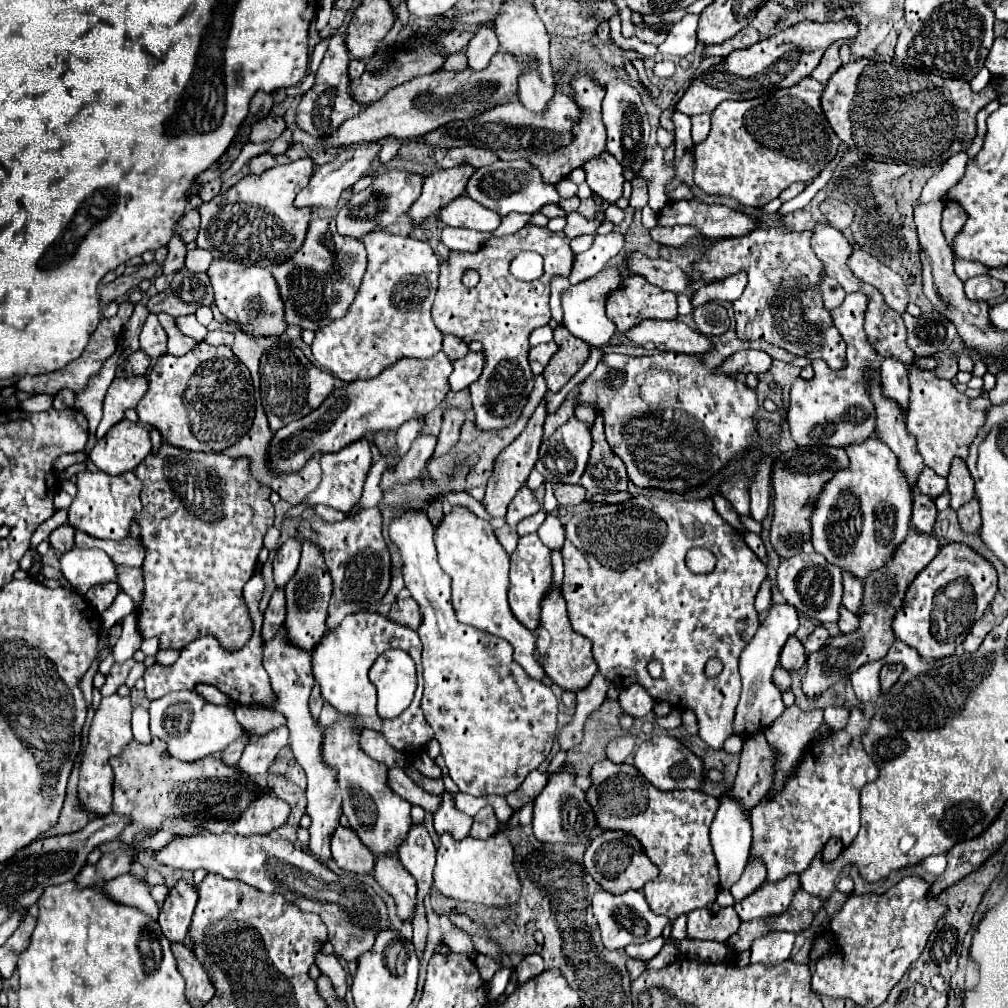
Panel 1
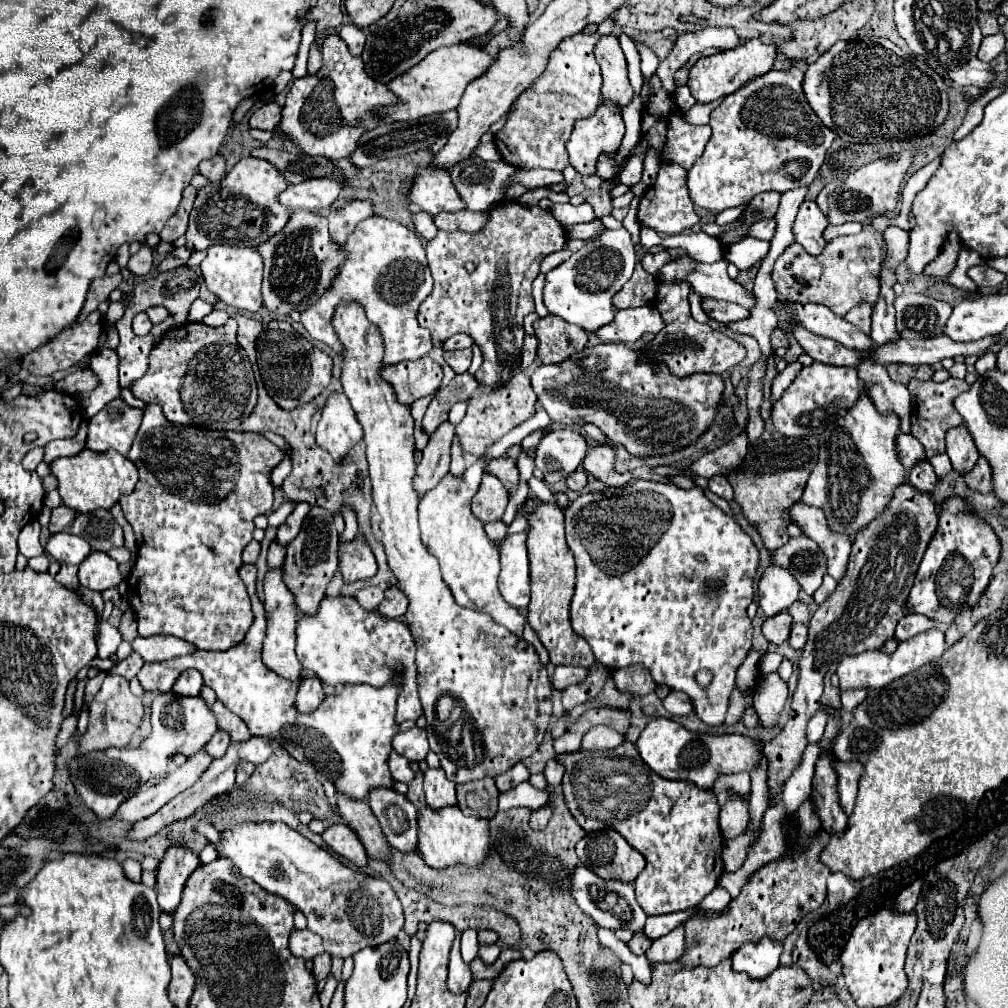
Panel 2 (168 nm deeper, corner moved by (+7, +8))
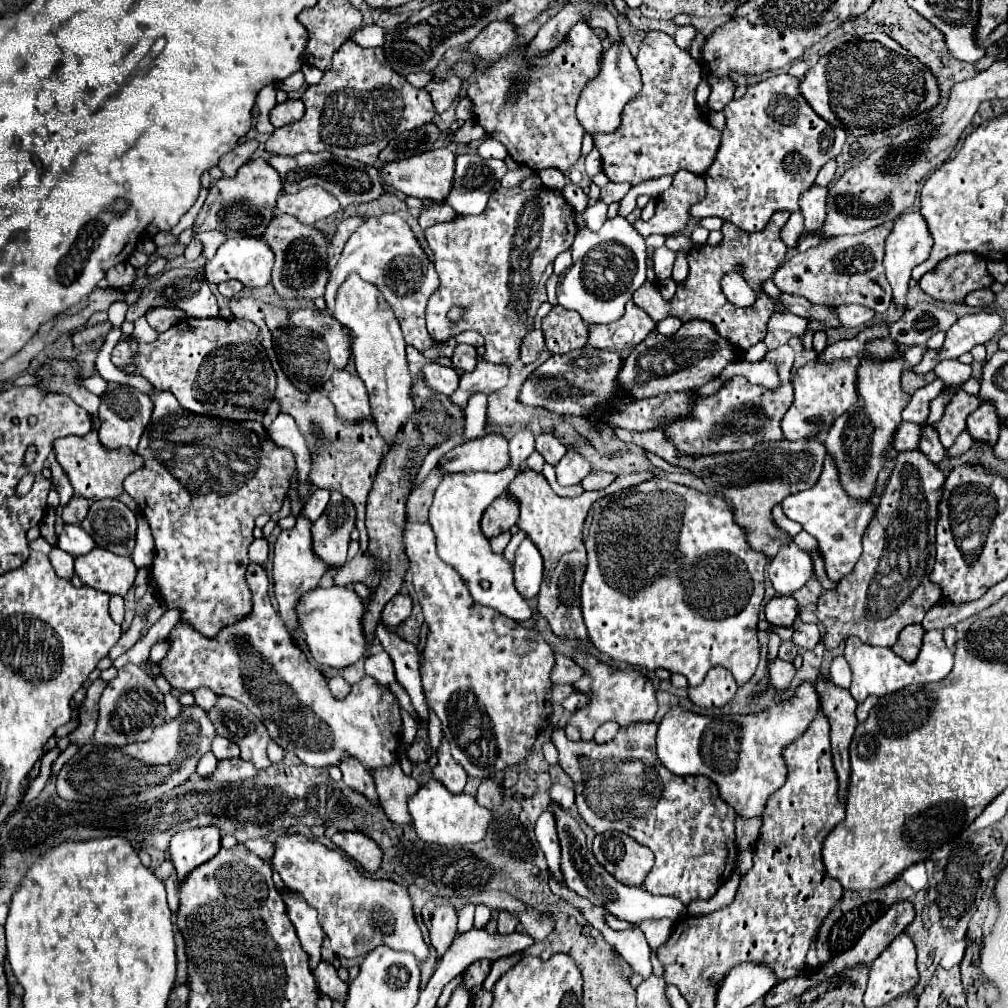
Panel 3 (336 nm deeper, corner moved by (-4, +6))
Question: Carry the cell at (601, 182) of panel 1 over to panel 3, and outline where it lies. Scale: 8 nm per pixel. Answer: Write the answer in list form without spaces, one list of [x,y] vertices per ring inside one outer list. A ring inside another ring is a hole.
[[[625,44],[609,46],[601,58],[599,76],[585,86],[583,96],[579,98],[577,104],[577,120],[581,122],[585,132],[589,132],[591,136],[595,136],[595,132],[603,134],[615,132],[619,128],[623,108],[631,98],[635,98],[635,94],[639,94],[639,86],[641,86],[639,68],[635,66],[635,58],[629,54],[627,46]]]

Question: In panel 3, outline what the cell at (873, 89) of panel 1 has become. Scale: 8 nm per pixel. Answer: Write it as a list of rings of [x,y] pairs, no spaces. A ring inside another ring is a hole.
[[[873,32],[847,42],[831,50],[831,54],[819,58],[819,62],[805,74],[801,94],[807,102],[811,102],[811,108],[821,118],[831,122],[833,126],[839,126],[841,130],[847,130],[849,134],[863,136],[875,130],[889,130],[903,120],[933,110],[939,104],[939,82],[931,74],[931,70],[927,70],[927,66],[923,66],[923,62],[919,62],[909,50],[903,50],[903,46],[899,46],[887,34]]]

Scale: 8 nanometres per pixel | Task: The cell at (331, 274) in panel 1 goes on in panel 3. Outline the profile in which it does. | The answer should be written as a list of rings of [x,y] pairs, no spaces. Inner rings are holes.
[[[277,214],[267,226],[263,240],[275,254],[275,266],[271,272],[271,284],[275,292],[285,300],[313,302],[325,294],[325,286],[329,282],[329,266],[327,266],[327,238],[313,224],[303,224],[291,214]]]

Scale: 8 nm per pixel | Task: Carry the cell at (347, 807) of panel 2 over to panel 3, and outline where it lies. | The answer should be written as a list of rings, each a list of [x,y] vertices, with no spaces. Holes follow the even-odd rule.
[[[345,758],[339,768],[341,768],[341,772],[343,772],[343,782],[345,782],[351,790],[363,794],[369,802],[377,802],[377,792],[375,792],[373,776],[371,776],[357,760]]]

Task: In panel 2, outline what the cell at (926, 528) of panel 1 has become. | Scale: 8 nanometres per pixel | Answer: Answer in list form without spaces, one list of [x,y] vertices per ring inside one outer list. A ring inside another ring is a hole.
[[[920,460],[910,468],[908,480],[910,480],[912,486],[920,488],[922,492],[932,492],[938,478],[936,478],[936,472],[934,472],[930,460]]]

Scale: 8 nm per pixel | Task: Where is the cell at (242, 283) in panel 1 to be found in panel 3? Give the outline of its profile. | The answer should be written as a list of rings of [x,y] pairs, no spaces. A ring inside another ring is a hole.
[[[231,238],[223,242],[213,260],[205,264],[205,278],[211,284],[219,284],[225,280],[239,280],[247,288],[263,288],[269,284],[273,268],[273,252],[261,238]]]

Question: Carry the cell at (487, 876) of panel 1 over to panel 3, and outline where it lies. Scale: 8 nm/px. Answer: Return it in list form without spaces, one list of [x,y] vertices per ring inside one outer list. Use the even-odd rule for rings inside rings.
[[[431,778],[425,782],[415,796],[409,798],[409,812],[413,816],[413,826],[419,838],[427,844],[437,846],[463,846],[481,842],[487,834],[487,826],[491,822],[491,810],[479,806],[469,794],[451,794],[443,788],[441,782]]]

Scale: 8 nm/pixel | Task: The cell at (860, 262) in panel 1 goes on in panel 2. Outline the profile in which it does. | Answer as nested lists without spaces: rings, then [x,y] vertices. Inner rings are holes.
[[[862,230],[854,236],[838,236],[830,240],[818,256],[808,254],[798,242],[790,244],[774,262],[772,280],[778,296],[784,296],[786,300],[800,300],[802,304],[826,304],[832,312],[844,316],[860,302],[876,304],[880,296],[880,268],[880,240],[872,230]]]

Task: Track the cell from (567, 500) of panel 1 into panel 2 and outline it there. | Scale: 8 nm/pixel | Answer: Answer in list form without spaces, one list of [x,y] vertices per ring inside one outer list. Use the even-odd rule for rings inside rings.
[[[578,468],[576,472],[572,472],[572,476],[566,478],[568,488],[574,490],[574,492],[580,492],[580,490],[586,486],[586,482],[588,482],[588,474],[586,474],[582,468]]]

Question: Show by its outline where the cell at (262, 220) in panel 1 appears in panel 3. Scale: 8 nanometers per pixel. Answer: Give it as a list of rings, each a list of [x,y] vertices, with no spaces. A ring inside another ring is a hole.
[[[255,158],[247,164],[243,164],[235,178],[221,178],[213,182],[209,188],[209,196],[205,200],[205,206],[201,208],[193,230],[195,232],[209,232],[219,230],[227,238],[233,236],[257,236],[261,238],[263,230],[267,228],[267,222],[275,216],[277,198],[283,192],[283,182],[279,174],[265,162],[263,158]]]

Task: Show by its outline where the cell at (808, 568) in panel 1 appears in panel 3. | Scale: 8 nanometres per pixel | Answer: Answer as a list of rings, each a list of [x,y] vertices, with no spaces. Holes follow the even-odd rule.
[[[801,530],[801,532],[793,538],[793,542],[795,542],[801,550],[805,550],[807,554],[811,554],[811,552],[819,552],[819,544],[817,544],[815,538],[811,538],[811,534],[807,534],[805,530]]]

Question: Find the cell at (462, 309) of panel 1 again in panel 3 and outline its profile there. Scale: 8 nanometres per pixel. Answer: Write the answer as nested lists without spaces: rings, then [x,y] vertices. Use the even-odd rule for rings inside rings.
[[[499,188],[491,194],[489,204],[479,216],[457,216],[451,222],[435,224],[425,230],[429,248],[433,250],[435,270],[439,272],[439,288],[427,304],[427,330],[445,344],[449,338],[465,330],[475,330],[485,338],[485,360],[491,364],[513,366],[519,360],[519,346],[527,332],[533,330],[537,308],[547,300],[545,282],[553,274],[553,260],[571,248],[577,224],[573,222],[573,208],[565,202],[561,192],[549,188],[521,190]],[[451,306],[461,306],[463,316],[457,322],[447,318]]]

